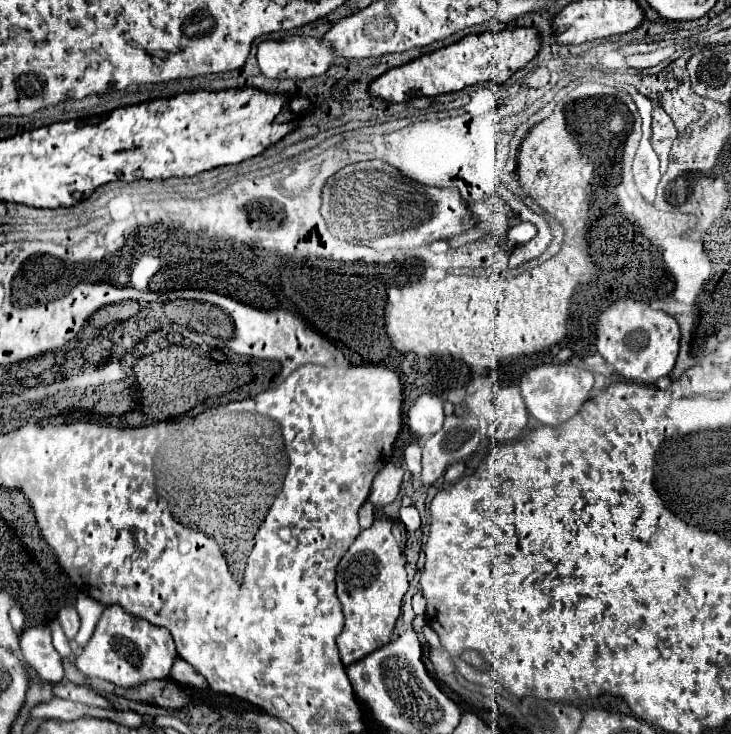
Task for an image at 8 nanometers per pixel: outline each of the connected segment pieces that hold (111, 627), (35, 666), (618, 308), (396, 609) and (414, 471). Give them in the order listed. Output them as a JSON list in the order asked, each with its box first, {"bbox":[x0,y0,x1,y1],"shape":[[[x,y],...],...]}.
[{"bbox":[76,606,178,688],"shape":[[[108,606],[94,630],[92,640],[76,658],[76,668],[86,678],[100,678],[122,688],[134,688],[150,680],[168,678],[176,658],[178,658],[178,652],[176,652],[172,634],[166,628],[154,626],[148,620],[130,616],[128,612],[124,612],[122,606]]]},{"bbox":[20,626,64,684],"shape":[[[46,626],[26,628],[20,636],[20,646],[28,666],[38,674],[42,682],[58,684],[64,680],[62,658],[52,646],[52,636]]]},{"bbox":[596,300,680,384],"shape":[[[618,300],[598,318],[596,348],[614,370],[630,382],[656,384],[658,378],[668,376],[676,364],[680,342],[678,322],[662,310],[654,310],[644,302]]]},{"bbox":[336,518,408,666],"shape":[[[376,518],[368,530],[362,530],[358,534],[358,538],[354,540],[350,550],[338,564],[336,594],[344,608],[346,626],[342,634],[336,638],[336,644],[344,666],[358,662],[370,652],[386,646],[390,642],[396,618],[400,616],[402,598],[408,590],[408,580],[404,570],[406,556],[390,530],[392,522],[388,522],[386,518]]]},{"bbox":[404,444,422,476],"shape":[[[410,444],[406,450],[404,450],[404,466],[406,470],[412,474],[412,476],[418,476],[420,474],[420,458],[422,458],[422,448],[418,444]]]}]

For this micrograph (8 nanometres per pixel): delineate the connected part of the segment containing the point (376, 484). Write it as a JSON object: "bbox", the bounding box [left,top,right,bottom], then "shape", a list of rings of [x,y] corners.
{"bbox":[370,462,404,504],"shape":[[[391,462],[387,463],[374,478],[372,482],[372,492],[370,492],[370,502],[372,504],[390,504],[402,486],[404,468]]]}

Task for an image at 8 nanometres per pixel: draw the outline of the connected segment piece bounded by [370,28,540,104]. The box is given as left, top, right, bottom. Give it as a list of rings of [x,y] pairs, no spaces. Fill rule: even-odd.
[[[512,28],[502,32],[484,32],[464,36],[460,42],[438,48],[430,54],[424,54],[410,64],[402,64],[398,68],[388,70],[370,84],[370,94],[384,102],[406,102],[416,96],[438,96],[454,90],[462,90],[464,86],[472,86],[478,82],[506,82],[514,72],[526,66],[540,48],[540,38],[534,28]]]

